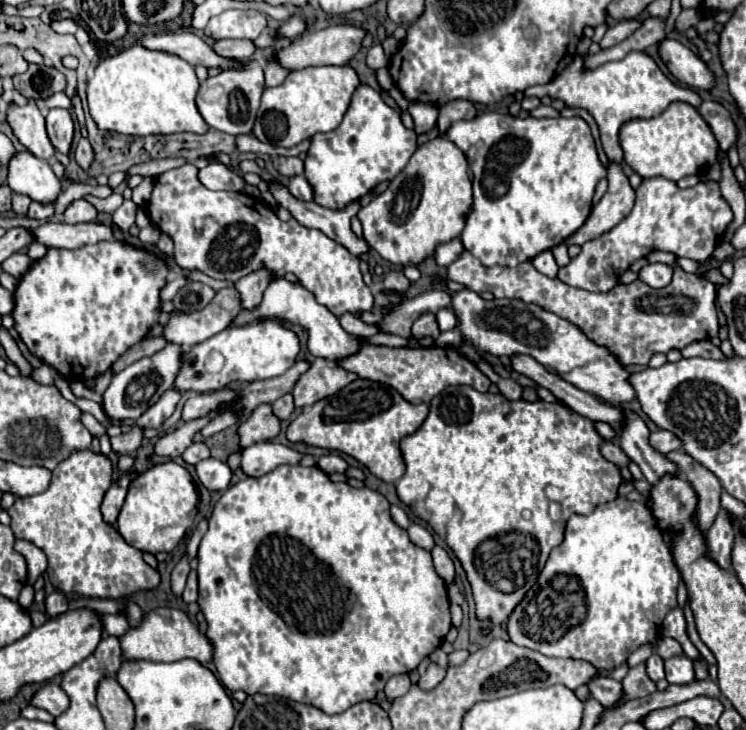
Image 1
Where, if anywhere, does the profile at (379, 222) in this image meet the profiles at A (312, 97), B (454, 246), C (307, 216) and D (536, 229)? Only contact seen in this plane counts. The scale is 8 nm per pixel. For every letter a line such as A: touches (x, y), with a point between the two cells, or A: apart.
A: apart
B: touches (443, 243)
C: touches (366, 241)
D: touches (471, 205)

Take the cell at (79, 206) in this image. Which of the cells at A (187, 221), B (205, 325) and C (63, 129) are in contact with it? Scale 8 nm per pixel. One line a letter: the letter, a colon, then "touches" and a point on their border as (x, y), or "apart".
A: apart
B: apart
C: apart

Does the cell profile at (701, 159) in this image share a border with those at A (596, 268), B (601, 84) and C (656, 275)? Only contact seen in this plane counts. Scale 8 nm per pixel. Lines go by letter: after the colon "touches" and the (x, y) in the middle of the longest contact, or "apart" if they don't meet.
A: touches (661, 176)
B: touches (648, 118)
C: apart

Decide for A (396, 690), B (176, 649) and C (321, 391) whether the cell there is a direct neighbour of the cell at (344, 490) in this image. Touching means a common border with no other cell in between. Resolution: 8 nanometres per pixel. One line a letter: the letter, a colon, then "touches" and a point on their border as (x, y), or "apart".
A: touches (392, 676)
B: touches (211, 642)
C: apart

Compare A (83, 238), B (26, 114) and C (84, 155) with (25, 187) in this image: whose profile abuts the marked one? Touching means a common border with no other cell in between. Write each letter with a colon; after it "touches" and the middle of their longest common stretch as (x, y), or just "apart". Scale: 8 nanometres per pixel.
A: apart
B: touches (37, 156)
C: apart

